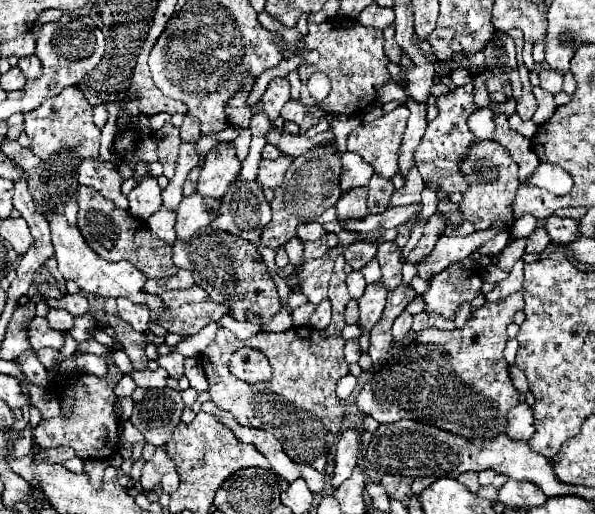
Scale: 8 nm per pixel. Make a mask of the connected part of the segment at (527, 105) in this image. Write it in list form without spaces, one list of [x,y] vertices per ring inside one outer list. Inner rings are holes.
[[[521,76],[521,82],[523,82],[523,94],[517,102],[516,113],[524,120],[531,120],[531,116],[535,114],[535,108],[537,108],[537,102],[535,102],[535,96],[531,92],[531,82],[529,82],[529,76]]]

